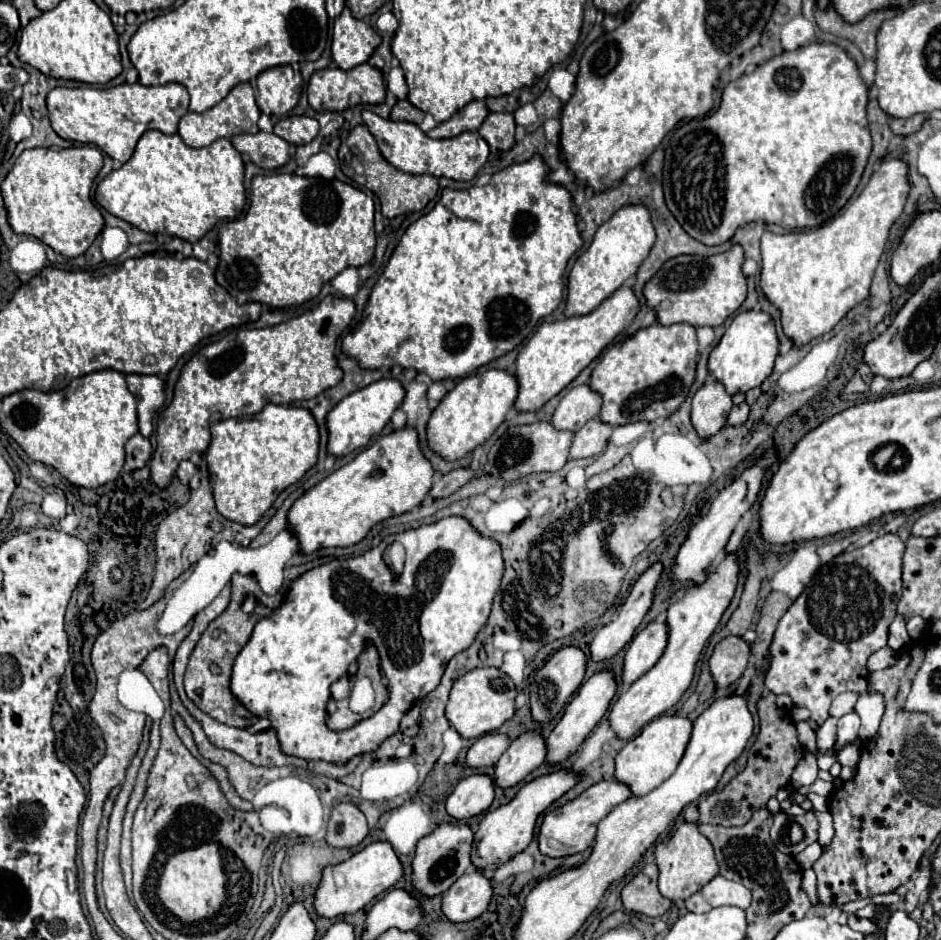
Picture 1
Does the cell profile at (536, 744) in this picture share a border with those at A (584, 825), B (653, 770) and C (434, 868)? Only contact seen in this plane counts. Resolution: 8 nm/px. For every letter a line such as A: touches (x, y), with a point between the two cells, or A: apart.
A: apart
B: apart
C: apart

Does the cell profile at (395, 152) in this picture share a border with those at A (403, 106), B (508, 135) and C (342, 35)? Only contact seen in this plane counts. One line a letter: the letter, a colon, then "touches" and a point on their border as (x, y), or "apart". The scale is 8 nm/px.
A: touches (404, 120)
B: touches (485, 141)
C: apart

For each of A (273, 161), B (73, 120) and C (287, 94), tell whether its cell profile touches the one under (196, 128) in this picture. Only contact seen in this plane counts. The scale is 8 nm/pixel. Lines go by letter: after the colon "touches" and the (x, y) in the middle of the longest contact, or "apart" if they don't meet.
A: touches (244, 132)
B: touches (180, 119)
C: touches (255, 98)

